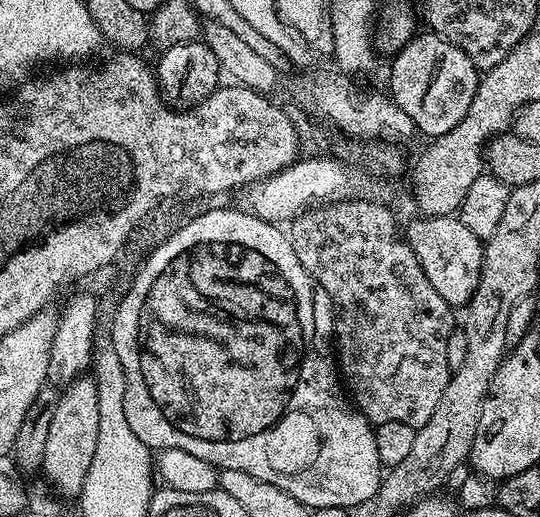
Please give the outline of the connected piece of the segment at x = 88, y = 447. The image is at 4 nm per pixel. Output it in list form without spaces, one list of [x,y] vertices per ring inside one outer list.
[[[77,378],[67,390],[59,393],[57,409],[47,435],[42,476],[45,476],[64,496],[79,497],[84,489],[94,450],[98,450],[98,390],[92,378]]]

